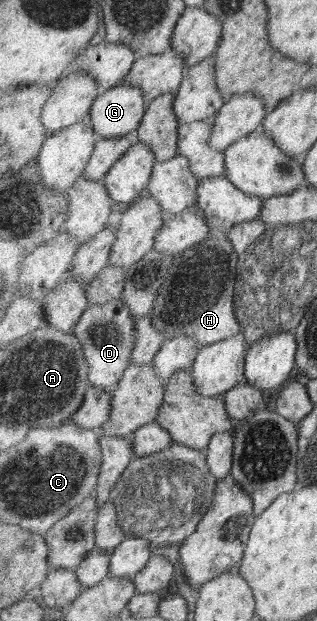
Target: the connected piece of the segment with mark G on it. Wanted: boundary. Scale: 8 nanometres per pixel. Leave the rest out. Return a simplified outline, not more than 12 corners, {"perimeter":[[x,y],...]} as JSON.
{"perimeter":[[126,82],[102,91],[90,111],[95,131],[138,131],[144,91]]}

